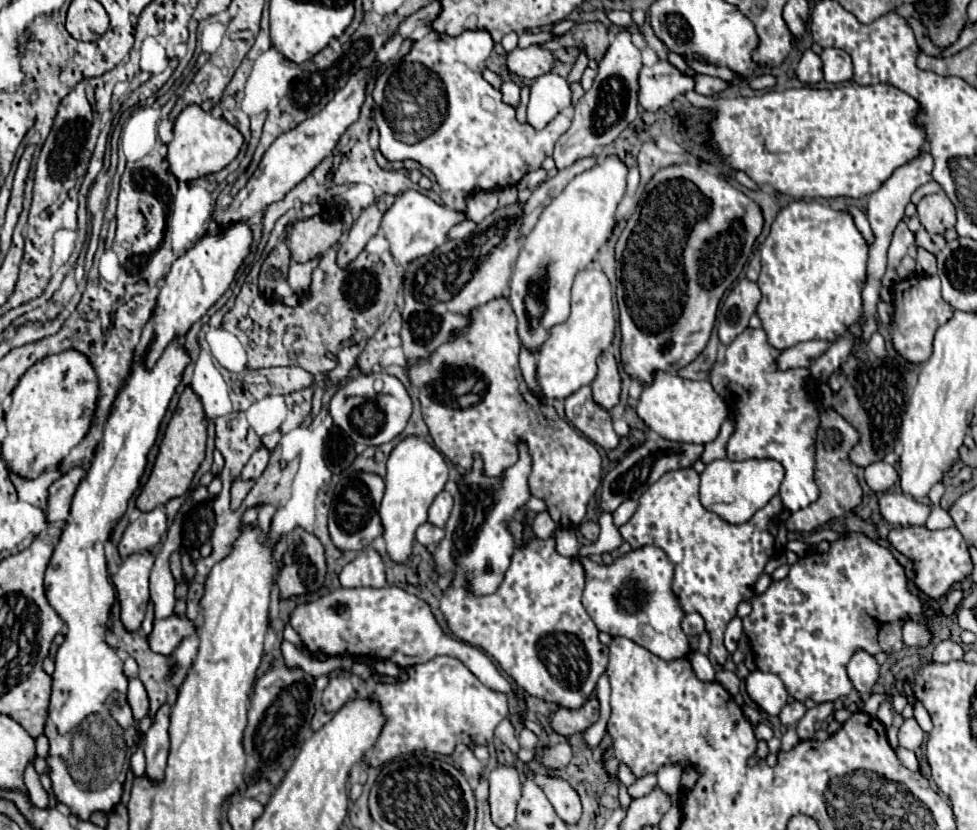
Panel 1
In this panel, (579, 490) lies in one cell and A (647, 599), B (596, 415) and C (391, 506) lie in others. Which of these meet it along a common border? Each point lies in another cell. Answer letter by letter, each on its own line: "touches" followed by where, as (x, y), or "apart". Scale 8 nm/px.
A: apart
B: touches (584, 435)
C: touches (438, 450)

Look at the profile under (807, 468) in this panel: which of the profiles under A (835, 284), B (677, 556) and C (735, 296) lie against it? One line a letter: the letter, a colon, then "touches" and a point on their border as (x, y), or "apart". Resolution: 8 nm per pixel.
A: touches (767, 339)
B: touches (781, 501)
C: touches (736, 336)

